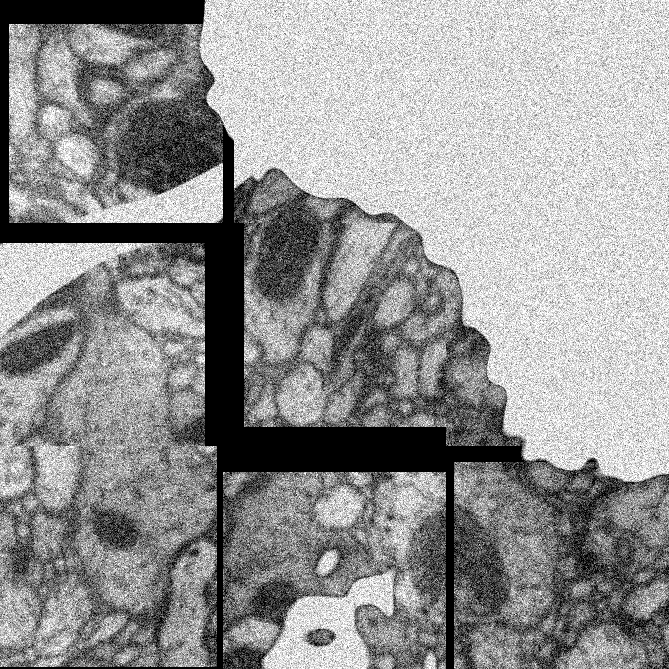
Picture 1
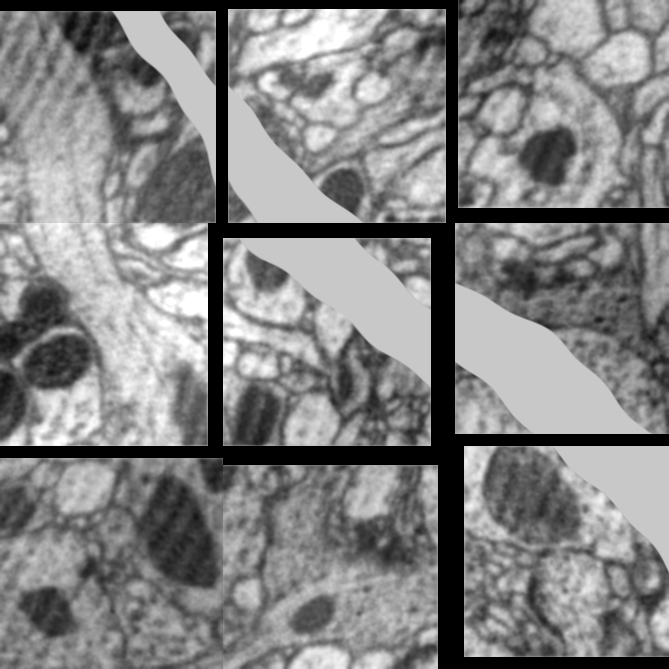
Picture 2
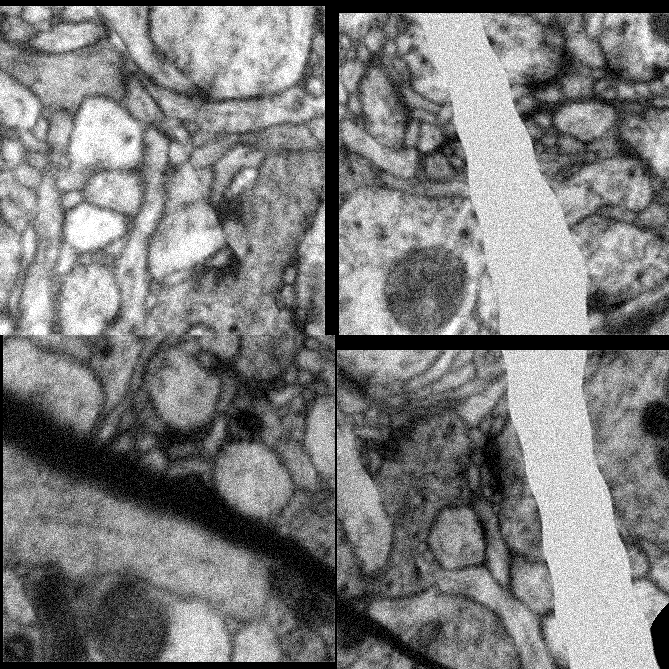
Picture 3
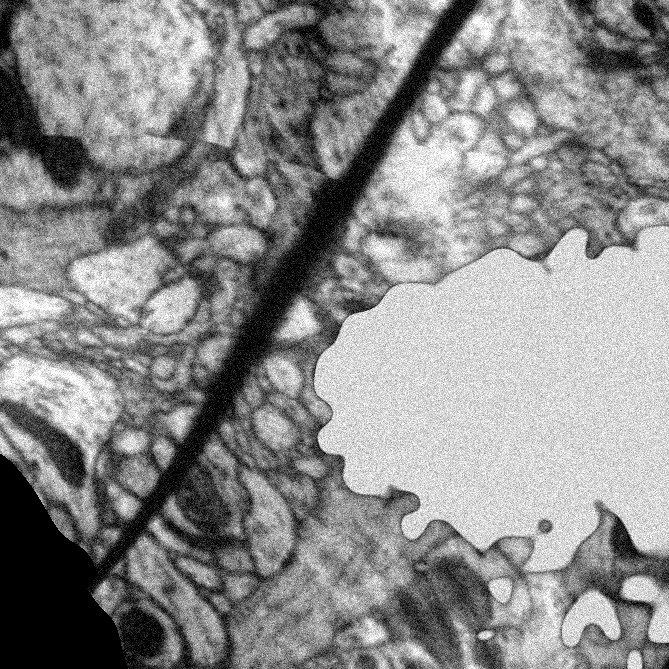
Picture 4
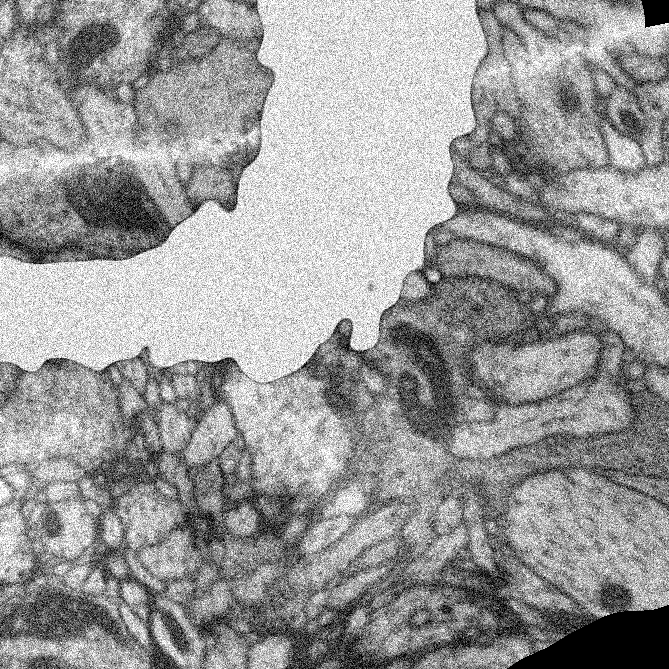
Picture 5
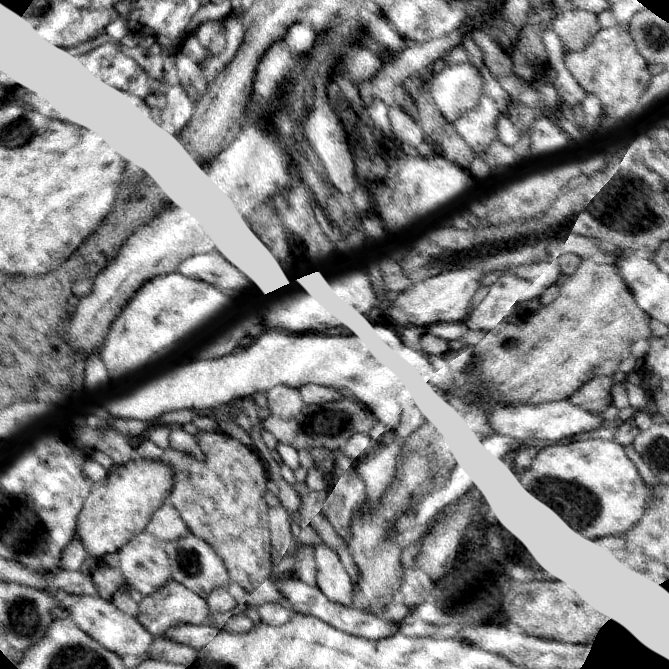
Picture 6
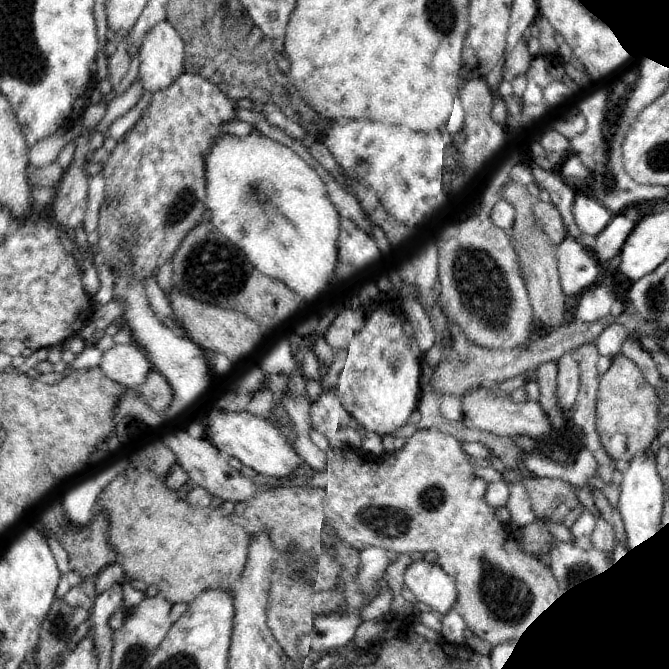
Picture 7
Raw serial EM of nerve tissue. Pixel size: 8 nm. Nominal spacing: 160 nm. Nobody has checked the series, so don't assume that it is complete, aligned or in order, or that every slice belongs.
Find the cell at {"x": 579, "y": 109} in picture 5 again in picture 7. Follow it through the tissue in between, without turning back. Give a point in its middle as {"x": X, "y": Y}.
{"x": 31, "y": 297}

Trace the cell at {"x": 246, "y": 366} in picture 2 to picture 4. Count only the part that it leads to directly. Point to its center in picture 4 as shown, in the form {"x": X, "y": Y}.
{"x": 284, "y": 373}

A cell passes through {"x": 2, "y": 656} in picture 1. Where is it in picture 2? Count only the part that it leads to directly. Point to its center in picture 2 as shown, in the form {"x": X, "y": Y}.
{"x": 369, "y": 599}

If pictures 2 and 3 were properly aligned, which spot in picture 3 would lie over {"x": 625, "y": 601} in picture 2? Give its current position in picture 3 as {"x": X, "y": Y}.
{"x": 634, "y": 210}

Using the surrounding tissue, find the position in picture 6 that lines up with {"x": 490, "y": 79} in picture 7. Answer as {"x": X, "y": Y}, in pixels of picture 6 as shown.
{"x": 154, "y": 66}

